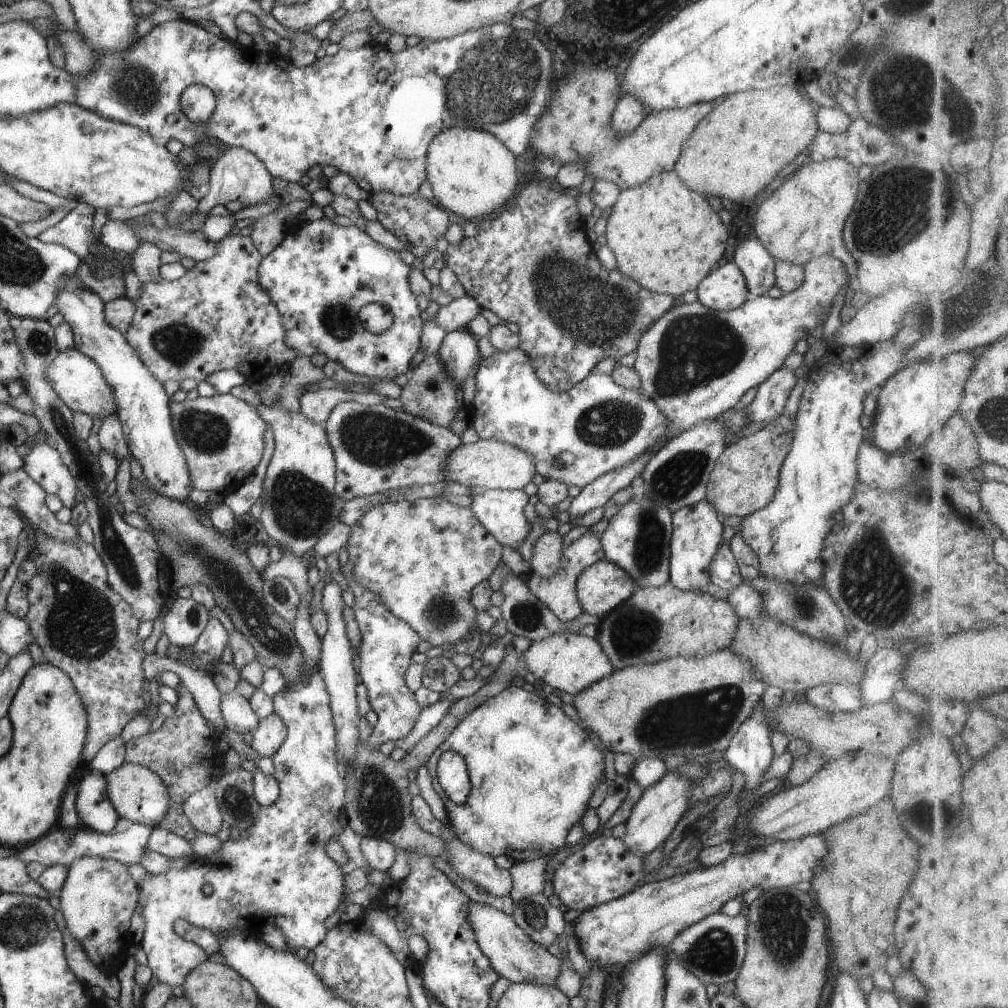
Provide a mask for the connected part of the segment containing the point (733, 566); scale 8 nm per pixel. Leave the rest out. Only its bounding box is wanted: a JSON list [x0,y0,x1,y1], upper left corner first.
[709,542,744,591]

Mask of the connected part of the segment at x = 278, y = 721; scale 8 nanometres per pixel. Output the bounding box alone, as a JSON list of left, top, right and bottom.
[250,712,287,757]

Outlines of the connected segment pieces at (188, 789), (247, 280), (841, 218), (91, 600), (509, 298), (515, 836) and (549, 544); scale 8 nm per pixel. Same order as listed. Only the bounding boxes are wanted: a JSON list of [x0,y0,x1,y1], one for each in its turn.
[[125,683,224,843],[124,233,299,383],[756,158,859,274],[27,536,147,763],[443,179,678,393],[426,684,605,863],[530,530,562,578]]

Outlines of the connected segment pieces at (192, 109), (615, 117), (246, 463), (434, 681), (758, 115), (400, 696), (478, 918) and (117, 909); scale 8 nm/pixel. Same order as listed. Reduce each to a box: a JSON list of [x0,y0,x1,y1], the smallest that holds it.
[[179,83,216,125],[611,93,651,135],[169,393,267,496],[421,656,461,694],[674,85,819,202],[341,562,422,749],[467,901,562,986],[58,855,139,976]]

